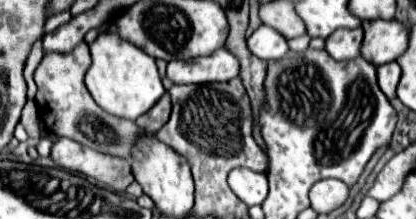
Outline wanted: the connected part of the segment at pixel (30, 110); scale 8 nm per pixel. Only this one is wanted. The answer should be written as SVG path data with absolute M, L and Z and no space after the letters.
M27 100L22 109L20 123L24 124L30 138L40 138L42 136L42 122L39 118L38 105L35 100Z

